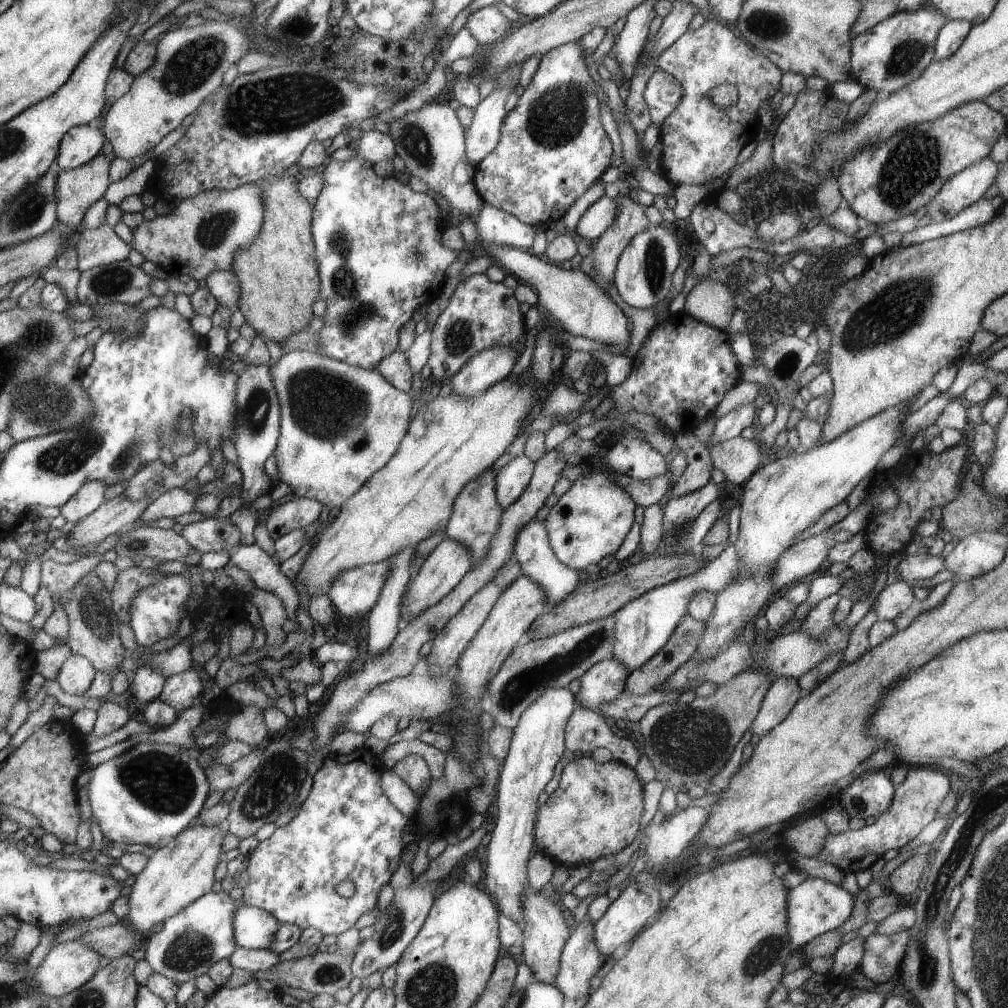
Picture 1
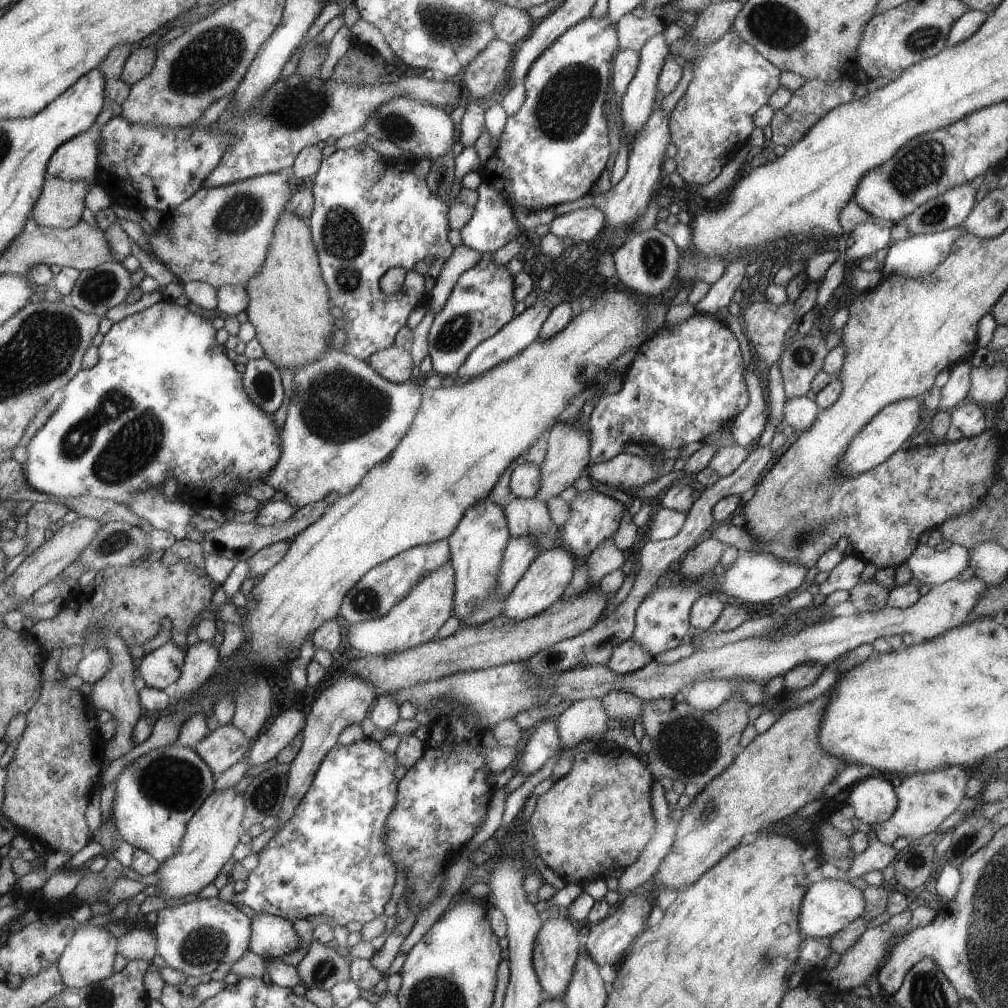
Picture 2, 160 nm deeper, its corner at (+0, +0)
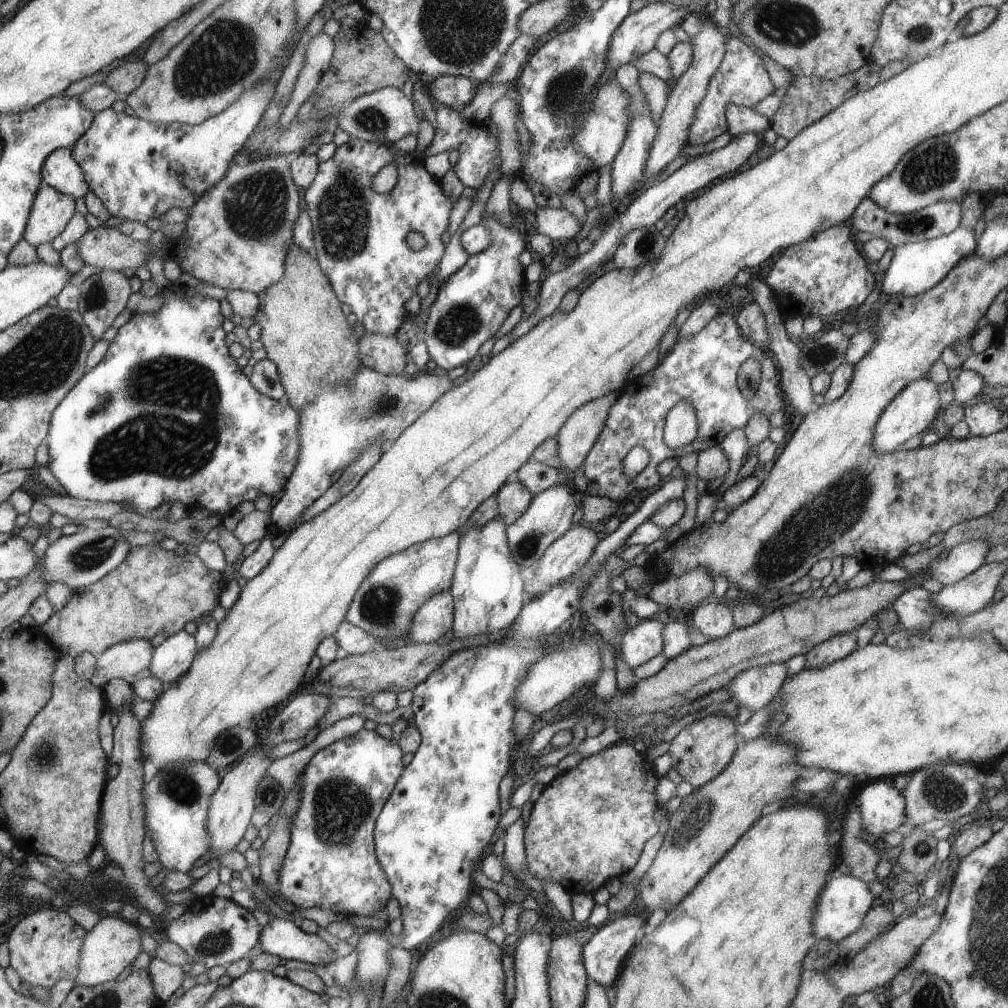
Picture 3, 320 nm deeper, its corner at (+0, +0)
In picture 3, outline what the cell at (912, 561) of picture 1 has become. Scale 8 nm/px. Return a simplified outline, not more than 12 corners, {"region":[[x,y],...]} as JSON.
{"region":[[986,539],[963,542],[929,568],[944,585],[977,571],[993,547]]}

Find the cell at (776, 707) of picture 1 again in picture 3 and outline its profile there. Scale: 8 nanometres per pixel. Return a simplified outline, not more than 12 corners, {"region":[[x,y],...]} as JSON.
{"region":[[857,631],[833,636],[807,652],[805,668],[843,659],[858,647]]}

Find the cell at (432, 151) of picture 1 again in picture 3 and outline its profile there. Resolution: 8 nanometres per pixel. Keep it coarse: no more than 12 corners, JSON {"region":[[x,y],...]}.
{"region":[[396,87],[363,94],[337,126],[390,143],[420,130],[414,101]]}

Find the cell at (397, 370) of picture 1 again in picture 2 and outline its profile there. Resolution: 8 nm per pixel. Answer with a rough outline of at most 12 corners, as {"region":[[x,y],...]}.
{"region":[[398,344],[367,361],[386,380],[412,378],[412,355]]}

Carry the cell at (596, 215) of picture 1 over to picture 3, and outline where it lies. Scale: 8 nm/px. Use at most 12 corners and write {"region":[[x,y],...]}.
{"region":[[538,207],[534,227],[553,240],[568,240],[582,228],[562,207]]}

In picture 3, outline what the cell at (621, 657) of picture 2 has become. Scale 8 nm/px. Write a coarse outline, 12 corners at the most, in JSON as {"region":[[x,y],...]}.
{"region":[[648,619],[623,634],[632,670],[663,652],[662,622]]}

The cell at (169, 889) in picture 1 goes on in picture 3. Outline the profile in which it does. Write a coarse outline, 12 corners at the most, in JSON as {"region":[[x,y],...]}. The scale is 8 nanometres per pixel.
{"region":[[254,749],[222,778],[207,821],[219,860],[255,814],[257,784],[272,761]]}

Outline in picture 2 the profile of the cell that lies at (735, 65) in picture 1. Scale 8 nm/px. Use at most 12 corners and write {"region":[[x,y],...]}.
{"region":[[732,30],[687,33],[671,112],[676,172],[706,185],[747,146],[780,70]]}

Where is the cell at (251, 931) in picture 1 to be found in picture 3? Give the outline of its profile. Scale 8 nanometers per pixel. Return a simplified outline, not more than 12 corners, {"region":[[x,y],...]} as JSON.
{"region":[[285,919],[270,920],[260,948],[281,959],[329,965],[337,950]]}

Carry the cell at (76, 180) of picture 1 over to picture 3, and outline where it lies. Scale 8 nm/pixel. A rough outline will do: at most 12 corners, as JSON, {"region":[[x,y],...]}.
{"region":[[42,187],[24,239],[52,242],[77,212],[76,199]]}

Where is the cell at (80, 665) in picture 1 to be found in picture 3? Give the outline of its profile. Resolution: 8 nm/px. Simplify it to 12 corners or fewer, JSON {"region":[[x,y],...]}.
{"region":[[148,639],[121,642],[97,656],[97,674],[130,680],[151,665]]}

